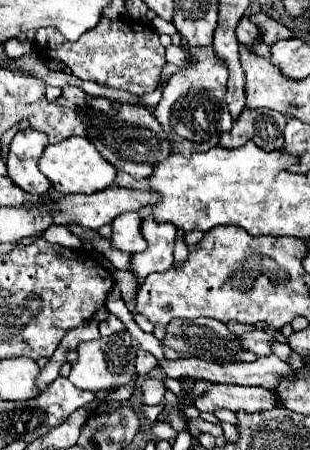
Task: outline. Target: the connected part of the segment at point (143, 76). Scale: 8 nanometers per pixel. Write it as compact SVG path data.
M100 17L100 25L84 33L76 43L66 41L56 29L40 29L36 33L36 49L44 59L58 59L66 63L78 79L124 89L134 95L154 91L156 77L160 77L160 69L166 63L158 33L150 25L128 19L120 21Z

